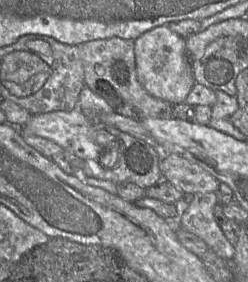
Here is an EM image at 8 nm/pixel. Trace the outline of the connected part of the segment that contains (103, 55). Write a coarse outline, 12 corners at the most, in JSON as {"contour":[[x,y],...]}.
{"contour":[[134,41],[77,45],[84,84],[114,113],[172,117],[139,83]]}

